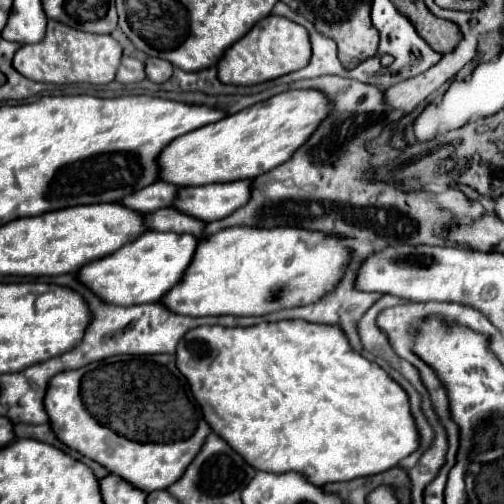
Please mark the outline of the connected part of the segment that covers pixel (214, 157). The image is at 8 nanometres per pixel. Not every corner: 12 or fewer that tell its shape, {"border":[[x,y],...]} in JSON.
{"border":[[289,90],[175,138],[175,186],[253,180],[331,112]]}

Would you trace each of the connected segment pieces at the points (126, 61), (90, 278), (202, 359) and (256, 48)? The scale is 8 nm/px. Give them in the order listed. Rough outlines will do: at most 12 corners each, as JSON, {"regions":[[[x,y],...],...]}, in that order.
{"regions":[[[123,56],[115,80],[133,84],[145,80],[145,64]],[[143,232],[77,272],[107,304],[159,302],[197,238]],[[307,320],[199,326],[177,368],[247,464],[373,476],[405,390]],[[271,14],[217,64],[223,84],[251,86],[311,60],[307,30]]]}

